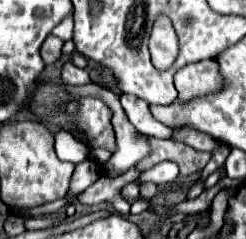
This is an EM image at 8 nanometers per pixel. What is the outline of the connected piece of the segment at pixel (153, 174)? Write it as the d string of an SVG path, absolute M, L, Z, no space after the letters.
M167 160L167 162L157 164L155 168L143 172L137 181L140 181L140 183L152 182L157 188L163 190L163 188L169 188L175 182L177 174L179 174L179 164Z

